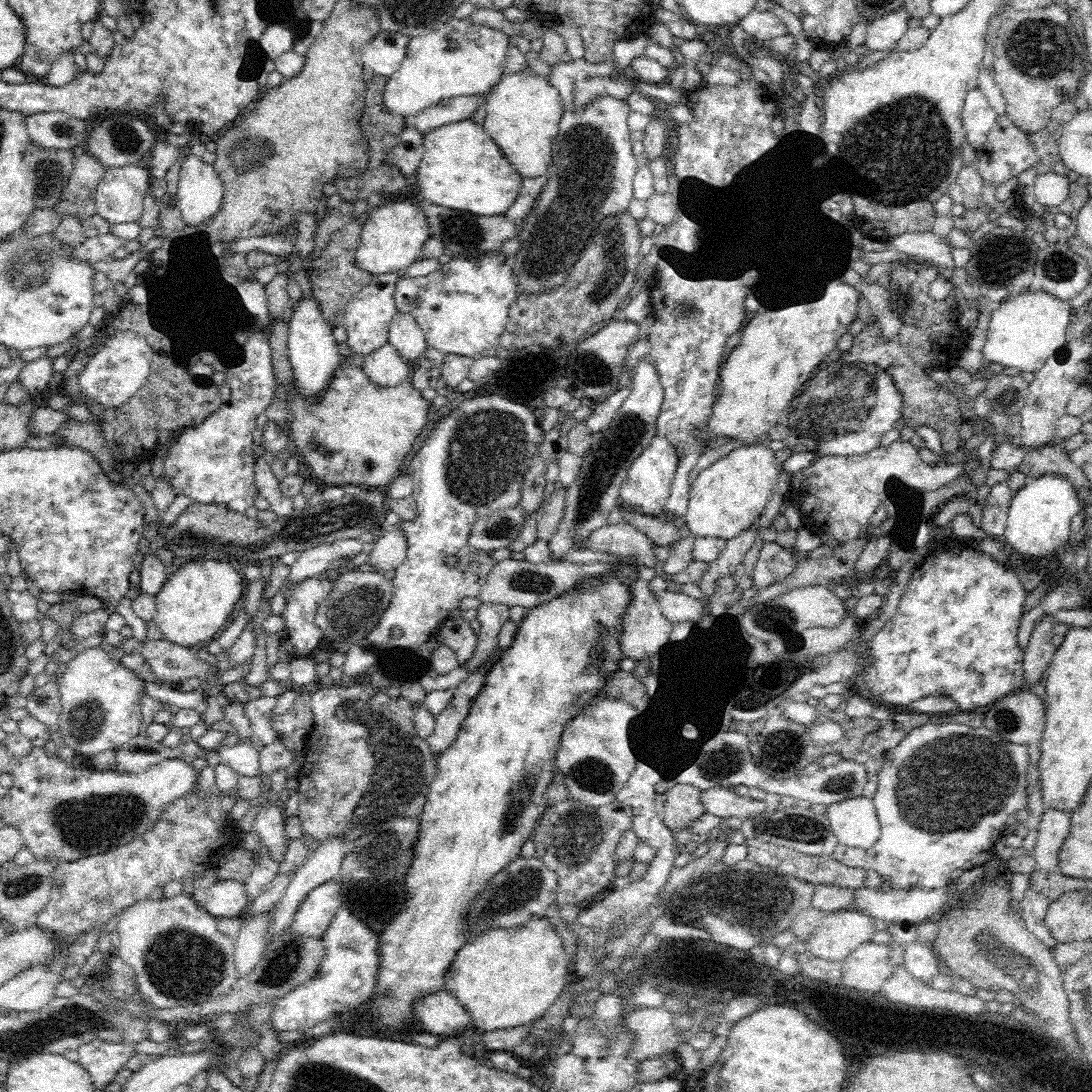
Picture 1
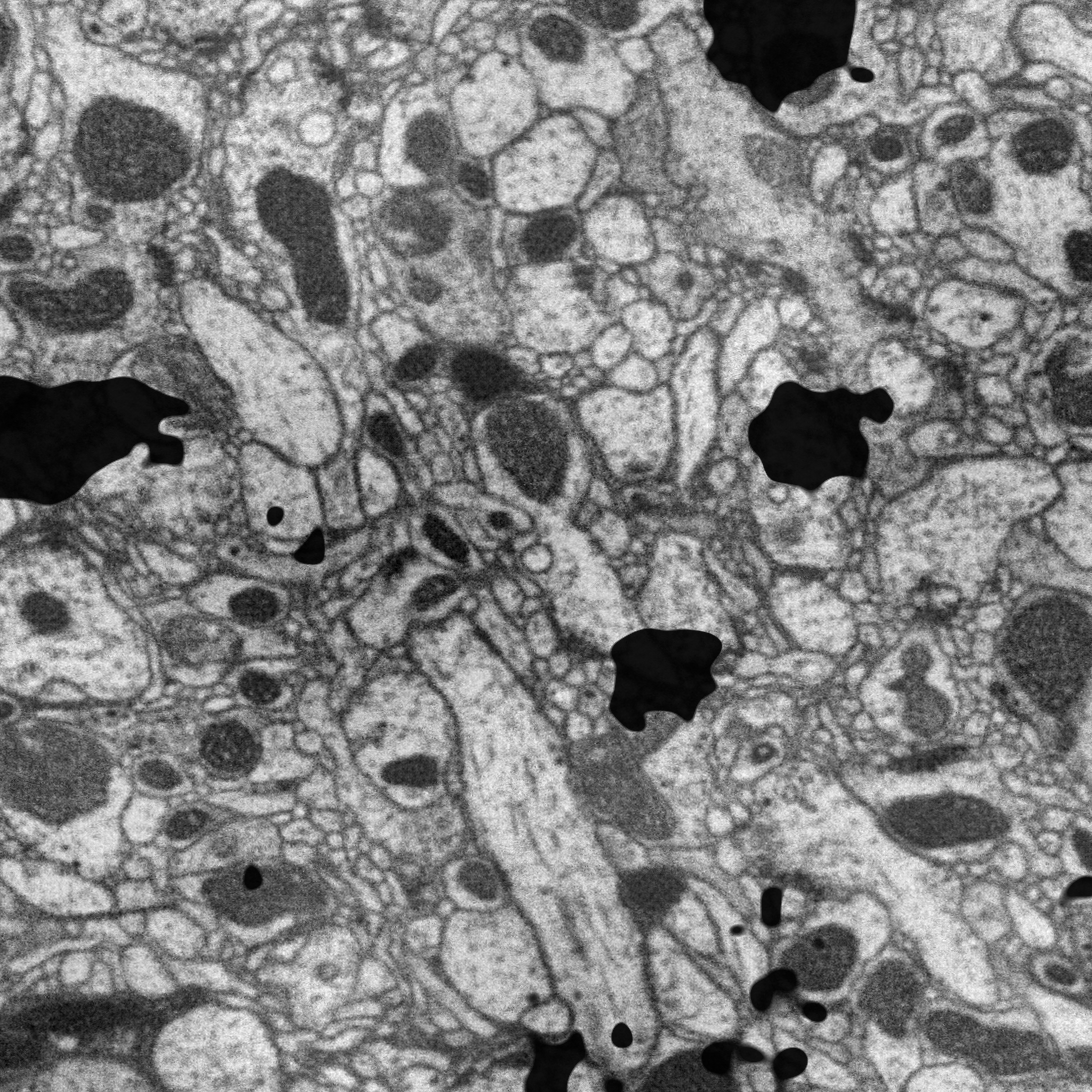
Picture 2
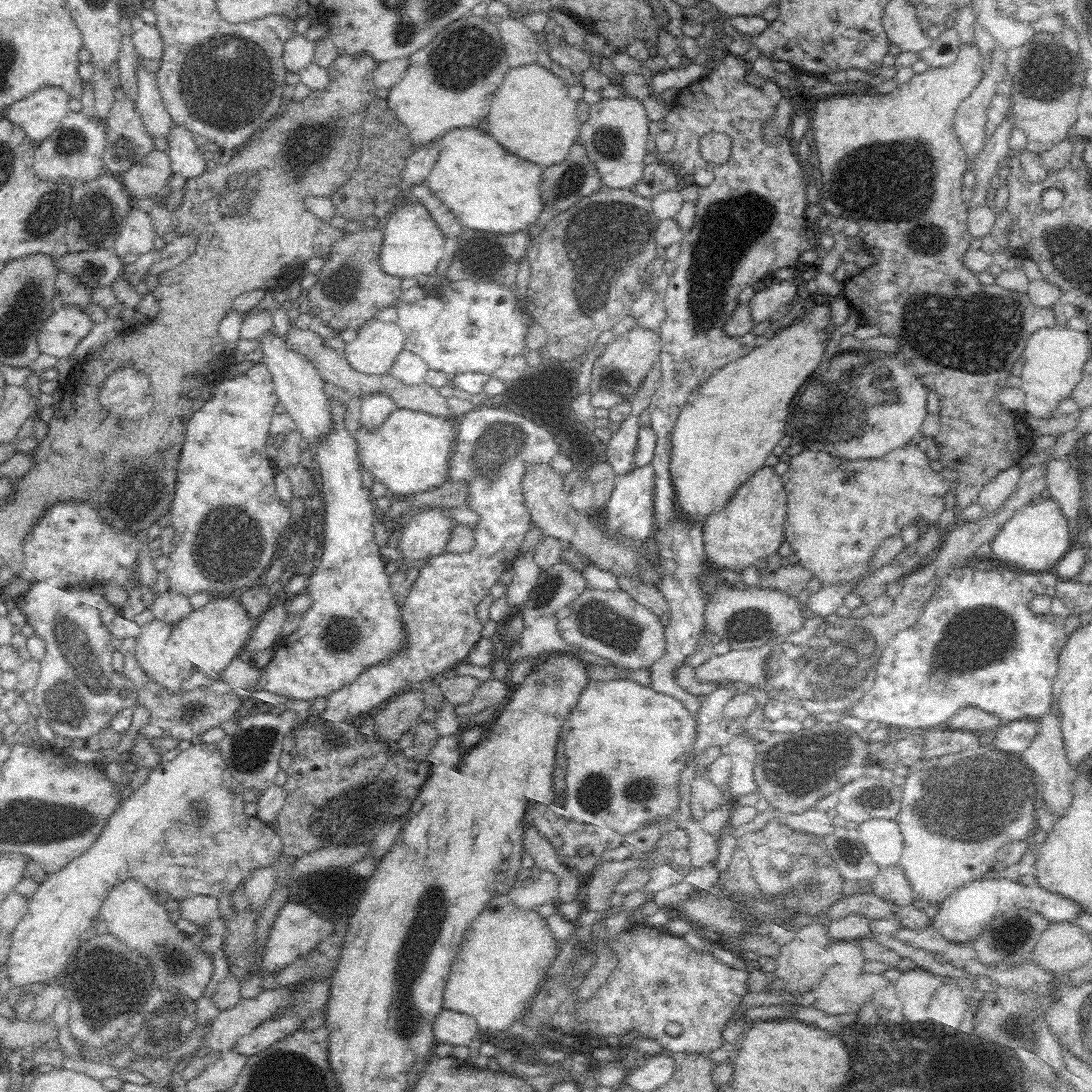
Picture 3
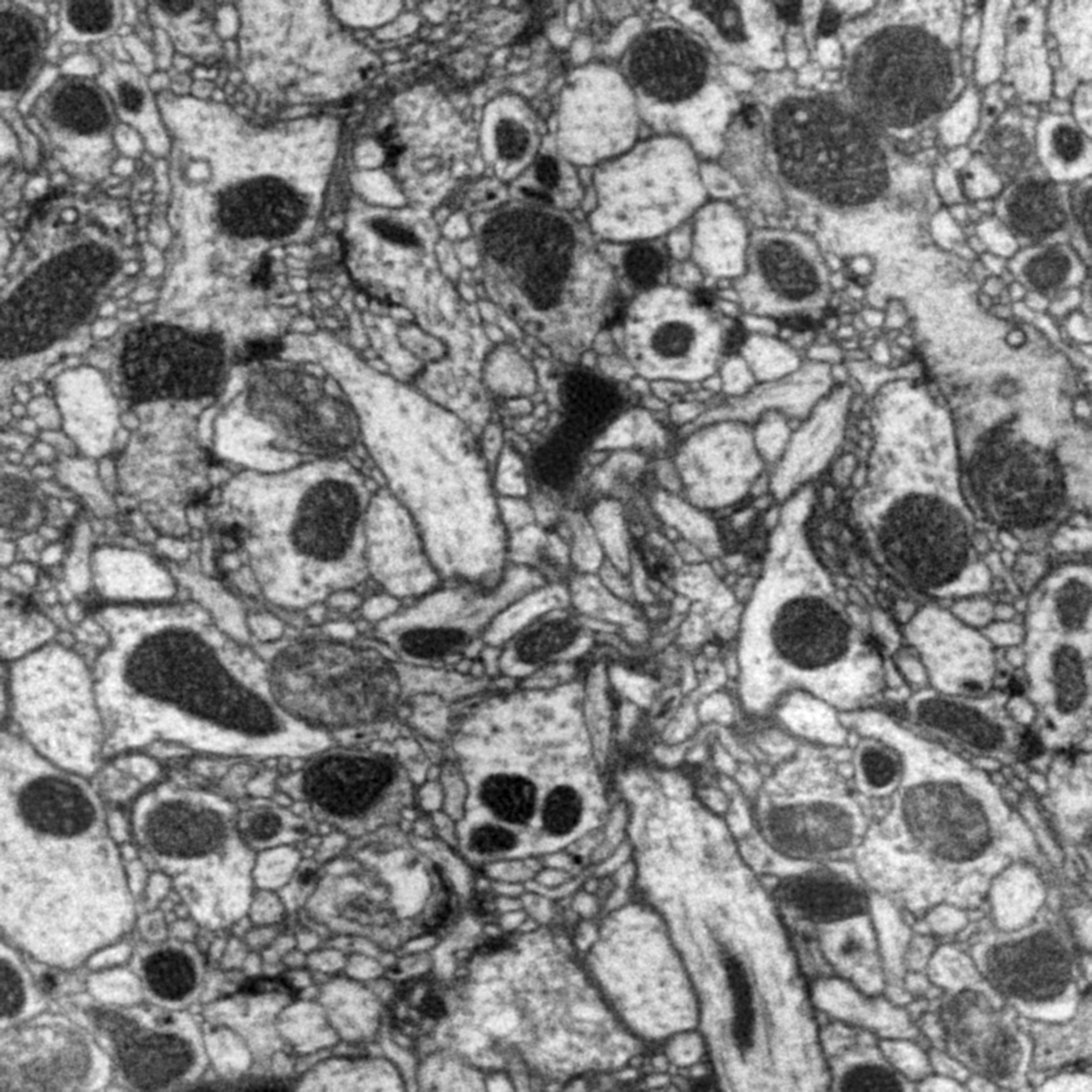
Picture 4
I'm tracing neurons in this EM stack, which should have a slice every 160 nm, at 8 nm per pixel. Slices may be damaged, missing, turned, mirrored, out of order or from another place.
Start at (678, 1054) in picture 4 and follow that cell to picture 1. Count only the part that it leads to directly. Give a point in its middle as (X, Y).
(439, 1014)

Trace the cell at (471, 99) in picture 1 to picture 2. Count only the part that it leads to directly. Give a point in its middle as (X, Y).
(598, 127)

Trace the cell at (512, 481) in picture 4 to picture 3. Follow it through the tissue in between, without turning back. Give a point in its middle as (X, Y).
(620, 448)

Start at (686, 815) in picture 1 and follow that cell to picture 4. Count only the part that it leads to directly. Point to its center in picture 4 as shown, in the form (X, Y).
(455, 788)

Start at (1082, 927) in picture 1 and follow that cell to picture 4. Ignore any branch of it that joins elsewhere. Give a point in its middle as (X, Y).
(117, 985)

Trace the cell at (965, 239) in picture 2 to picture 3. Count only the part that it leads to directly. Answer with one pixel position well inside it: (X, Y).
(21, 299)

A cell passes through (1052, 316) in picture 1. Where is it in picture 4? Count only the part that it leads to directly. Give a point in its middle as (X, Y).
(91, 414)

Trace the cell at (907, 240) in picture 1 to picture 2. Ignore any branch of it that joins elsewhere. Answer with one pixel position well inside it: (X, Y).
(65, 239)

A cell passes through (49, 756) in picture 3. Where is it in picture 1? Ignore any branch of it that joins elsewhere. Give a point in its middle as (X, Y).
(64, 813)

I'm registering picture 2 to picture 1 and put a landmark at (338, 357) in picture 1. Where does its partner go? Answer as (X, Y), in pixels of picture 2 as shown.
(675, 351)

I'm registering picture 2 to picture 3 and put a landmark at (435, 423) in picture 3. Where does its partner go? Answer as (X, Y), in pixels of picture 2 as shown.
(589, 410)

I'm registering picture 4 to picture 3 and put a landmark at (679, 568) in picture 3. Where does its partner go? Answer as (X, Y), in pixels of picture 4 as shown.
(471, 579)

